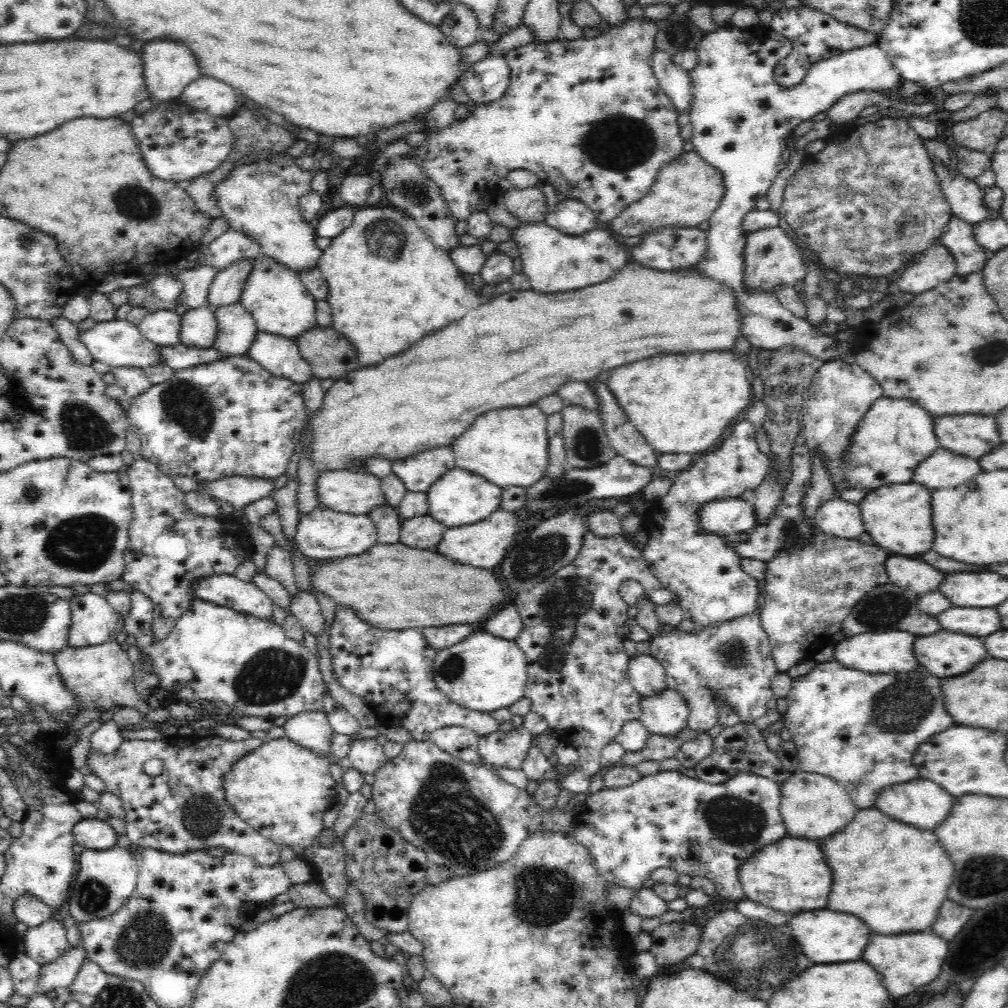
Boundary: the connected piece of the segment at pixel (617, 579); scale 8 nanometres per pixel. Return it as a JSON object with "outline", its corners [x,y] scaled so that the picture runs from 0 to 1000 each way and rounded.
{"outline":[[[581,524],[577,532],[576,546],[571,555],[554,564],[538,579],[526,584],[526,587],[514,589],[510,601],[518,613],[518,624],[511,637],[519,645],[524,658],[520,691],[526,695],[526,705],[536,709],[545,722],[556,724],[563,738],[569,740],[575,748],[573,758],[577,760],[576,765],[564,763],[556,772],[557,780],[571,789],[584,789],[584,771],[596,761],[595,745],[610,734],[619,716],[635,710],[636,690],[622,672],[625,652],[617,642],[621,634],[619,621],[625,613],[622,609],[624,601],[614,588],[615,580],[621,574],[633,576],[650,600],[669,598],[671,590],[653,578],[635,546],[629,543],[628,538],[622,537],[618,530],[591,532],[585,524]]]}

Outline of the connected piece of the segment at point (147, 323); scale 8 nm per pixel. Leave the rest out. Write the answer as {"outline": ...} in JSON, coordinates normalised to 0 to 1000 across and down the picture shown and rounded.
{"outline":[[[161,307],[146,311],[136,324],[141,333],[151,341],[171,343],[178,340],[179,313],[174,308]]]}

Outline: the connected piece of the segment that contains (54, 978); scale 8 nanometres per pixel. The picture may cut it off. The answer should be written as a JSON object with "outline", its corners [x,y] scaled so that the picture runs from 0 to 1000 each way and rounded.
{"outline":[[[81,938],[74,941],[67,940],[60,952],[41,960],[36,986],[44,988],[50,983],[55,983],[56,980],[67,979],[79,963],[80,954],[83,954],[84,951],[85,945],[83,945]]]}

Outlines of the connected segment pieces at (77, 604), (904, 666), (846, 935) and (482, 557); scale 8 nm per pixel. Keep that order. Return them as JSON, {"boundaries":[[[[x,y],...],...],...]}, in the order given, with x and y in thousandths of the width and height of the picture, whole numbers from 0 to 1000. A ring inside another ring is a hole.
{"boundaries":[[[[77,589],[69,595],[71,613],[65,641],[81,643],[103,639],[117,623],[119,611],[103,590]]],[[[857,627],[843,631],[826,640],[827,656],[839,663],[870,670],[883,667],[907,667],[911,663],[909,651],[905,647],[905,637],[909,631],[901,627]]],[[[808,903],[808,905],[790,907],[786,913],[782,913],[782,919],[786,921],[790,935],[794,937],[796,946],[806,950],[806,954],[810,956],[851,952],[863,929],[863,921],[857,915],[853,915],[849,909],[831,907],[825,903]]],[[[493,505],[477,518],[466,520],[466,522],[441,525],[438,528],[438,536],[437,536],[435,544],[433,544],[433,548],[438,550],[438,552],[446,552],[446,556],[450,556],[450,558],[486,565],[490,562],[498,560],[498,554],[500,554],[504,542],[508,540],[510,532],[512,532],[514,520],[516,518],[514,518],[514,514],[510,510]]]]}

